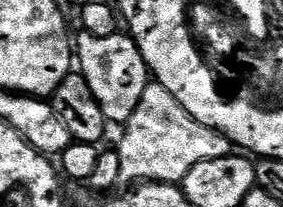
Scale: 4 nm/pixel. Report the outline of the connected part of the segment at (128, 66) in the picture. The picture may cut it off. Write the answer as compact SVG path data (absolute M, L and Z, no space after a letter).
M125 32L102 38L82 33L80 37L79 73L85 77L87 84L91 84L91 92L95 92L99 108L103 108L106 123L129 122L135 108L139 108L139 100L143 100L143 92L151 81L149 69L143 60L143 52L139 52L139 44L135 44L135 40Z

